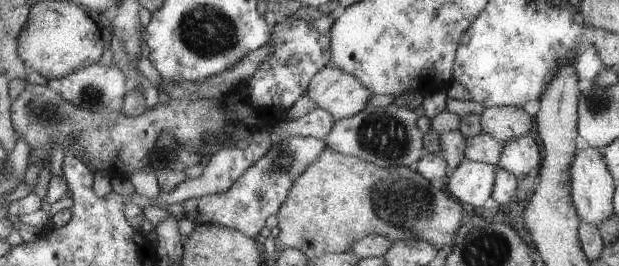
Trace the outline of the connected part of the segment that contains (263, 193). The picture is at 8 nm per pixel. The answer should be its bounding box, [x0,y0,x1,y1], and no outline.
[183,137,327,240]

